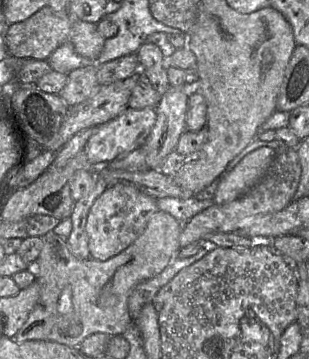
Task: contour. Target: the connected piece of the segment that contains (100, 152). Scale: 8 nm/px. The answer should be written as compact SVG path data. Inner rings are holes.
M127 108L96 128L84 152L91 164L111 163L142 147L156 122L155 108Z

